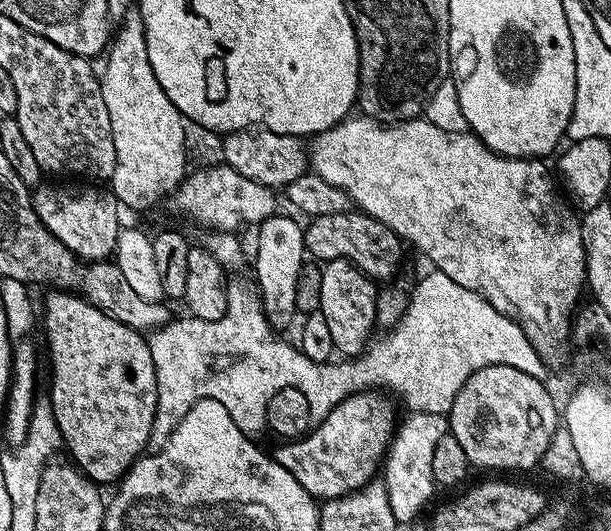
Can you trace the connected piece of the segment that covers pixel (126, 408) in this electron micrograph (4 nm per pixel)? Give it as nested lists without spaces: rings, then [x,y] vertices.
[[[53,291],[53,294],[45,301],[45,341],[49,344],[49,365],[53,368],[53,386],[47,390],[49,402],[53,405],[55,423],[61,432],[64,448],[69,448],[72,460],[78,469],[90,477],[92,481],[104,483],[104,481],[120,482],[121,478],[129,472],[131,466],[137,462],[138,457],[146,452],[146,445],[151,435],[151,427],[155,423],[155,411],[157,410],[157,380],[155,379],[155,363],[151,359],[149,342],[138,330],[119,323],[111,315],[104,313],[99,307],[95,307],[90,301],[72,291]]]

